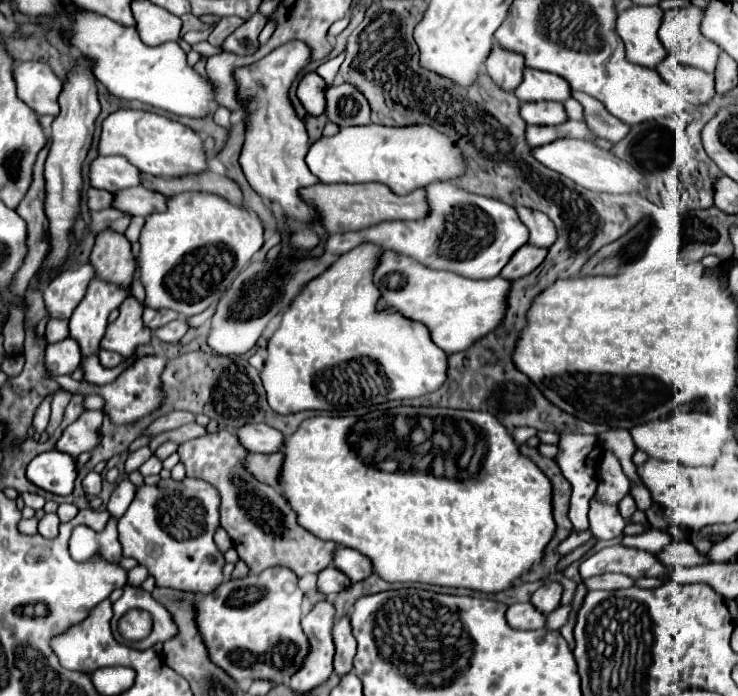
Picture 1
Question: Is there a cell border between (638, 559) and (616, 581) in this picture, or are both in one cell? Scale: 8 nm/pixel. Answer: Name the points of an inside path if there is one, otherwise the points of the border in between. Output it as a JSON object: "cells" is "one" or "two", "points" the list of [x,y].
{"cells":"two","points":[[620,574],[629,576],[630,578],[633,578],[635,581]]}

